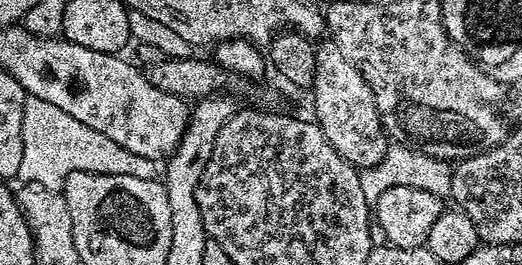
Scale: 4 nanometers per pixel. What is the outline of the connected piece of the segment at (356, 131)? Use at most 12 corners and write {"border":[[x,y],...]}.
{"border":[[331,40],[316,46],[314,120],[342,160],[386,156],[374,91]]}

